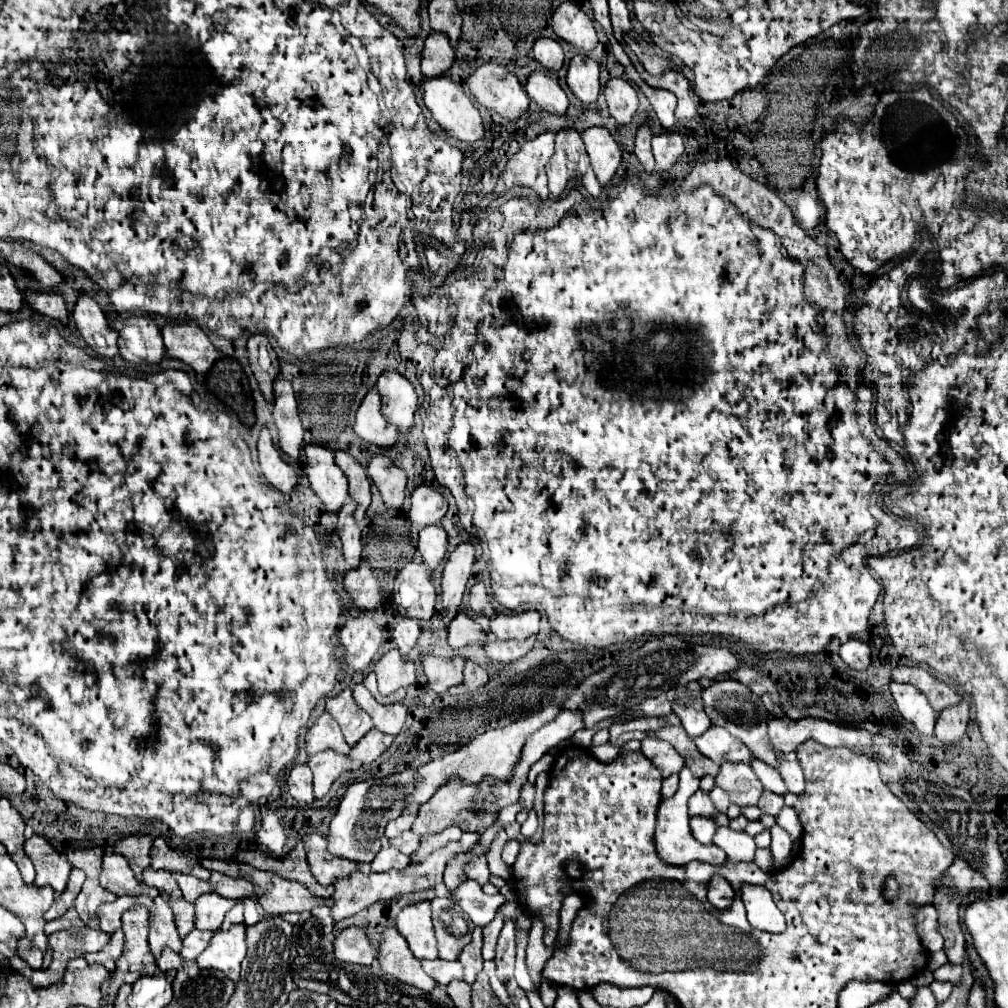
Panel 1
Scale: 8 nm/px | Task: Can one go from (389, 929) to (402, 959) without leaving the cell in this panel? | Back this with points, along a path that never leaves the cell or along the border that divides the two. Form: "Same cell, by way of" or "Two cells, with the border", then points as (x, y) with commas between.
Same cell, by way of (393, 945)

